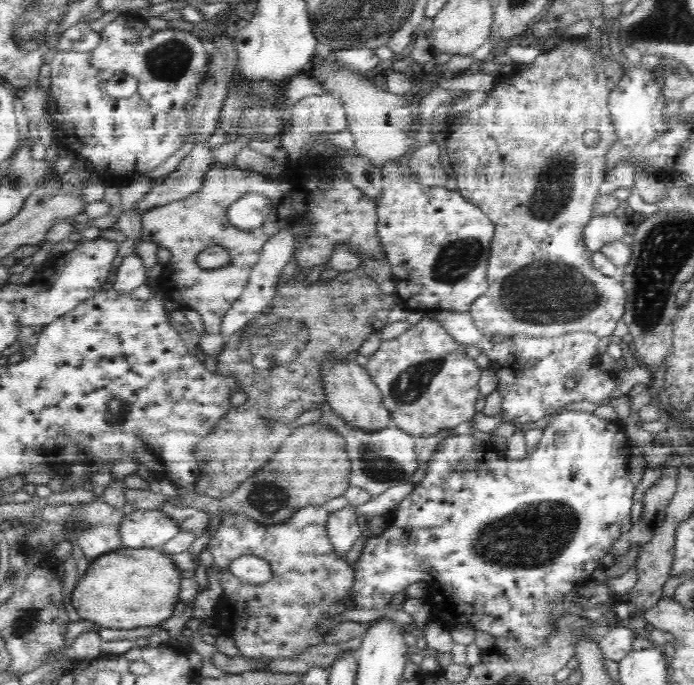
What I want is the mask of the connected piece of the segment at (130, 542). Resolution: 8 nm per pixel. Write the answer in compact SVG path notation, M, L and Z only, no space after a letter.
M134 510L132 514L125 515L118 528L122 547L131 549L160 548L180 531L180 526L172 518L143 510Z

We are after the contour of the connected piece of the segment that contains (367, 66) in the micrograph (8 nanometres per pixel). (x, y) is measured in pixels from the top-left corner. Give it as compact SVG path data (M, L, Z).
M383 44L375 50L364 46L344 48L344 50L339 50L336 54L333 54L332 58L352 67L354 70L361 70L365 73L368 70L372 71L375 66L380 64L381 60L390 59L393 55L394 52Z

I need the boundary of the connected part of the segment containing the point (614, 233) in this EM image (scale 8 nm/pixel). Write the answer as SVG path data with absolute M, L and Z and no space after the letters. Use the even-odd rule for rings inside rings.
M613 214L592 217L582 235L589 251L599 251L605 244L620 241L622 236L631 233L632 224L628 218L618 218Z

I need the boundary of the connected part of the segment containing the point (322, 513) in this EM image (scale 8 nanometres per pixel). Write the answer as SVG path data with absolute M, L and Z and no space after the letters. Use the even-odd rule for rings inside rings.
M313 504L295 510L283 523L263 524L236 513L220 516L221 522L209 542L209 551L215 565L221 569L220 583L223 590L212 616L208 619L212 628L220 634L228 634L234 640L242 658L253 660L257 664L270 664L272 660L280 658L296 658L324 638L324 634L316 632L316 624L356 608L356 599L352 593L355 568L330 542L327 533L328 517L329 512L323 506ZM245 555L258 556L268 561L272 578L264 584L253 585L234 576L228 566L236 558Z

